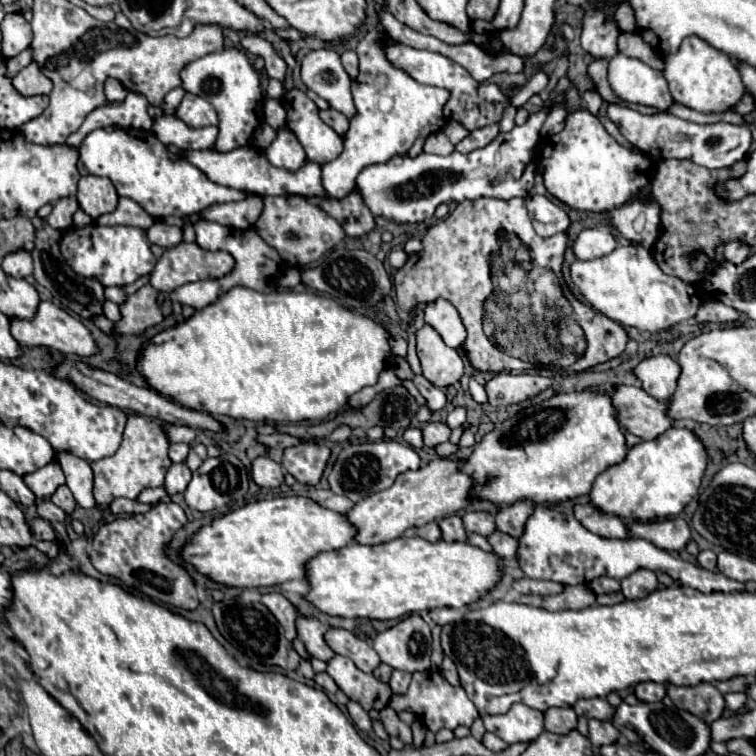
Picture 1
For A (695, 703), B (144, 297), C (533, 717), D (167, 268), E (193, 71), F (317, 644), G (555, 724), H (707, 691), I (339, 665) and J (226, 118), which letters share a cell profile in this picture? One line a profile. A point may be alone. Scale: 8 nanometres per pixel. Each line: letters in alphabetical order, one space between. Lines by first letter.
A H
B
C
D
E J
F
G
I

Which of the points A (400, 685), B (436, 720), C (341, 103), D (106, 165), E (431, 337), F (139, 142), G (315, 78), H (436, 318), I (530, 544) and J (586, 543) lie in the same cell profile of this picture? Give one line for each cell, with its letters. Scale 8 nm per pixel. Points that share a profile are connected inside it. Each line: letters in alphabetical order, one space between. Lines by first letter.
A
B
C G
D F
E
H
I J

